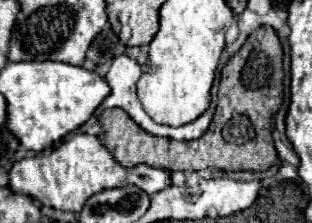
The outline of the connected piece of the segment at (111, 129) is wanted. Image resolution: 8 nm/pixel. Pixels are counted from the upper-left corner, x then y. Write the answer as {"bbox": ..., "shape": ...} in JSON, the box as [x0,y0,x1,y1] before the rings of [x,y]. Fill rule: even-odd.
{"bbox":[99,26,283,172],"shape":[[[261,26],[255,30],[243,48],[227,62],[221,72],[219,102],[213,124],[201,140],[177,142],[171,138],[159,138],[137,126],[131,116],[121,108],[103,110],[99,122],[103,126],[101,142],[115,156],[115,160],[125,166],[147,164],[163,170],[207,170],[219,168],[227,172],[235,170],[269,170],[277,160],[277,150],[273,144],[273,116],[283,104],[283,48],[277,32],[271,26]]]}

